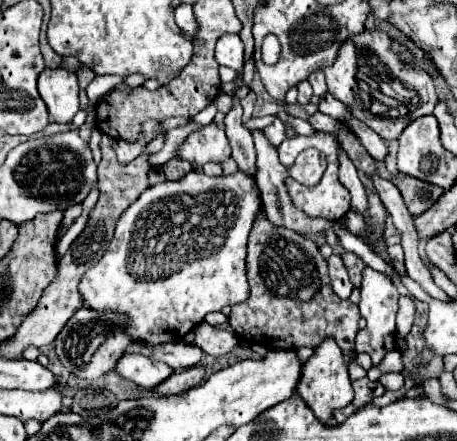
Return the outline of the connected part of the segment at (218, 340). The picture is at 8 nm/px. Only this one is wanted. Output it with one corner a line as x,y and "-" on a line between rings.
201,323
197,329
197,339
195,339
195,345
211,355
211,357
221,357
221,355
227,355
237,343
239,343
239,337
233,333
233,331
223,331
223,329
215,329
211,327
209,323

